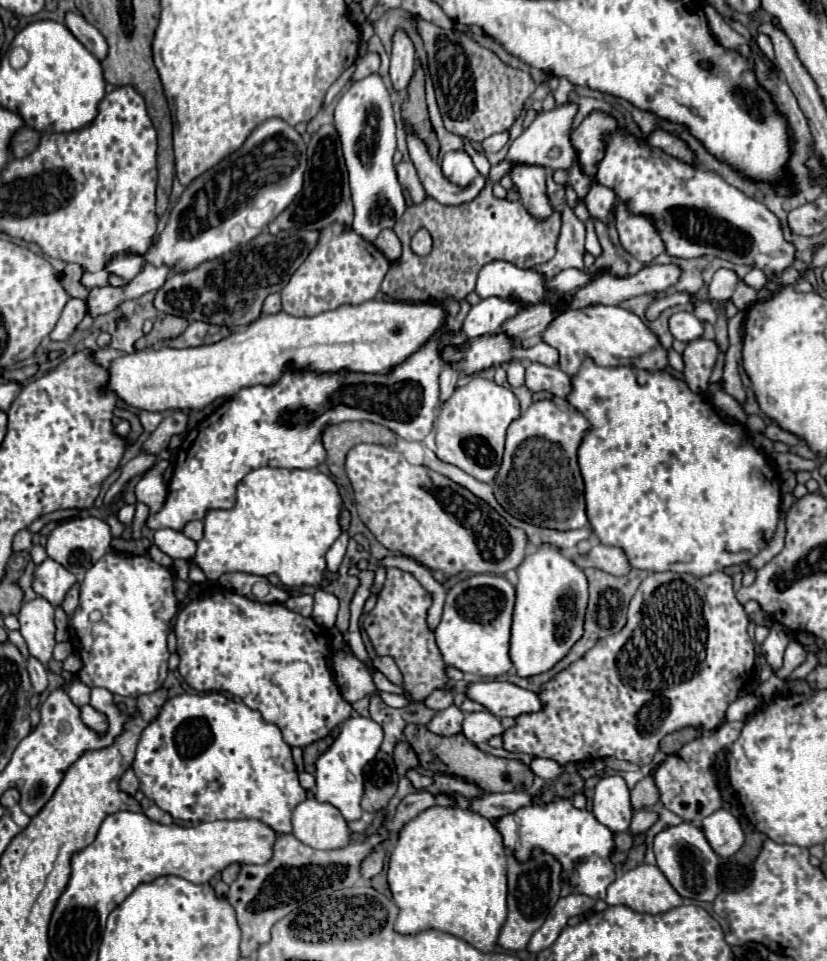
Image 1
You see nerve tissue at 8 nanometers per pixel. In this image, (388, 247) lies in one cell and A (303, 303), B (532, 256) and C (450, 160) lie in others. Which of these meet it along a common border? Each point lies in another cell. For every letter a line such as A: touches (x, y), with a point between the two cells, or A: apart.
A: touches (381, 252)
B: touches (401, 246)
C: apart

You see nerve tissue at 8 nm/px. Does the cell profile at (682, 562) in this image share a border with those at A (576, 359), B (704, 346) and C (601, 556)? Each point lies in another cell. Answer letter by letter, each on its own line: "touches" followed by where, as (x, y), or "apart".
A: touches (615, 366)
B: touches (691, 391)
C: touches (617, 546)

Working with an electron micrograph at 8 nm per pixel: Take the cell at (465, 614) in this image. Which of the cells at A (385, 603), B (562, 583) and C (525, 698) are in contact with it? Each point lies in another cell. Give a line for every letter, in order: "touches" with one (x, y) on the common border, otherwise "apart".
A: touches (439, 649)
B: touches (510, 638)
C: touches (486, 679)

